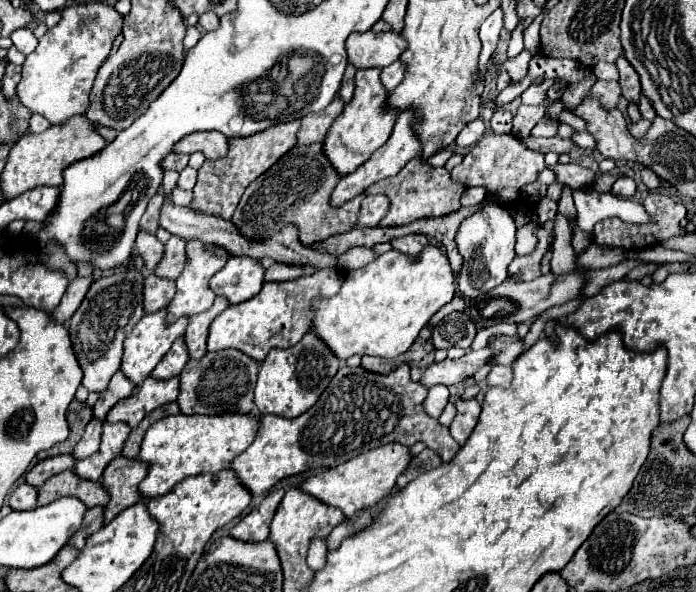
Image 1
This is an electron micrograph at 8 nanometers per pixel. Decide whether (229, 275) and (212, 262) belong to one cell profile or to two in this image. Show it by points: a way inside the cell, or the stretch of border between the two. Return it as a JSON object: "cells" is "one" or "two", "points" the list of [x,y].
{"cells":"two","points":[[217,295],[214,289],[210,288],[210,280],[214,274],[217,274],[226,265],[231,256]]}

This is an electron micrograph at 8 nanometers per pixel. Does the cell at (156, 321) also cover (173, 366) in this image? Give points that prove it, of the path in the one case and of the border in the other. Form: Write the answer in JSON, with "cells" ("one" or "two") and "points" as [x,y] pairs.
{"cells":"two","points":[[151,375],[151,373],[154,371],[154,368],[157,367],[159,363],[161,363],[162,358],[170,351],[172,344],[180,336],[184,335]]}

